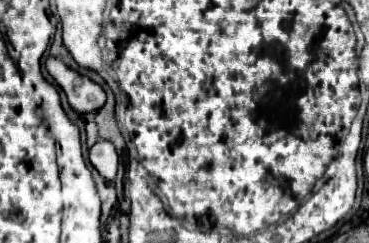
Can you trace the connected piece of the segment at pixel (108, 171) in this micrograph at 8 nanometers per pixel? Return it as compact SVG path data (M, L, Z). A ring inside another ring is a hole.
M109 140L95 142L93 148L89 150L89 160L99 170L99 174L103 178L107 178L107 180L115 178L119 156L117 156L117 150L115 150L113 142L109 142Z

